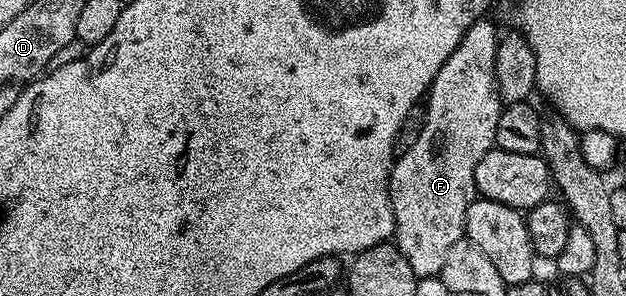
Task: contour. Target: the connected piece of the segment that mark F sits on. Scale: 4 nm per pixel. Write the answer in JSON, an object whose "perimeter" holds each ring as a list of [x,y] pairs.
{"perimeter":[[[489,19],[475,22],[465,32],[424,98],[425,122],[418,139],[394,160],[389,198],[395,215],[395,244],[418,279],[436,278],[447,251],[465,237],[467,207],[478,196],[475,167],[497,144],[495,127],[503,108],[495,83],[498,40],[499,32]]]}

